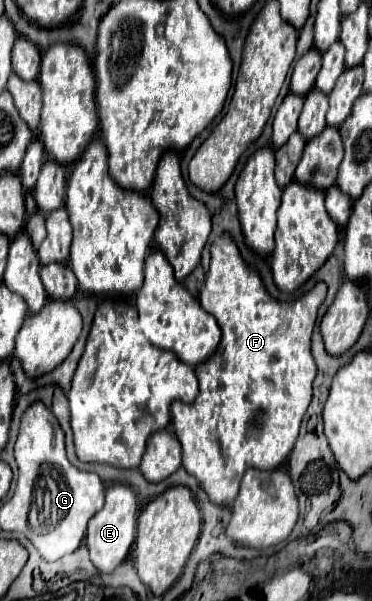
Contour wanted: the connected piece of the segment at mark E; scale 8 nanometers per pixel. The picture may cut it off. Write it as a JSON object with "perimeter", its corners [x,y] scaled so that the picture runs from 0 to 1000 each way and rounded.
{"perimeter":[[[323,804],[296,807],[285,814],[280,847],[247,860],[231,884],[231,907],[242,913],[242,930],[274,953],[301,953],[323,937],[333,937],[366,897],[366,874],[371,874],[371,837],[360,817]]]}

